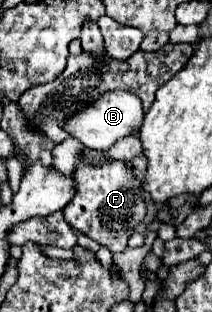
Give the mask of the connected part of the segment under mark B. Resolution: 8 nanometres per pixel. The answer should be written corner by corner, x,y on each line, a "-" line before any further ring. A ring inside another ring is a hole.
114,90
114,92
106,92
102,94
96,102
92,102
88,108
76,112
74,116
70,116
64,124
64,130
80,140
86,148
96,148
96,150
102,150
106,152
114,140
118,138
124,138
124,136
130,136
130,132
134,128
140,128
144,120
144,110
142,110
142,102
138,96
134,94
128,94
128,92
122,92
122,90

